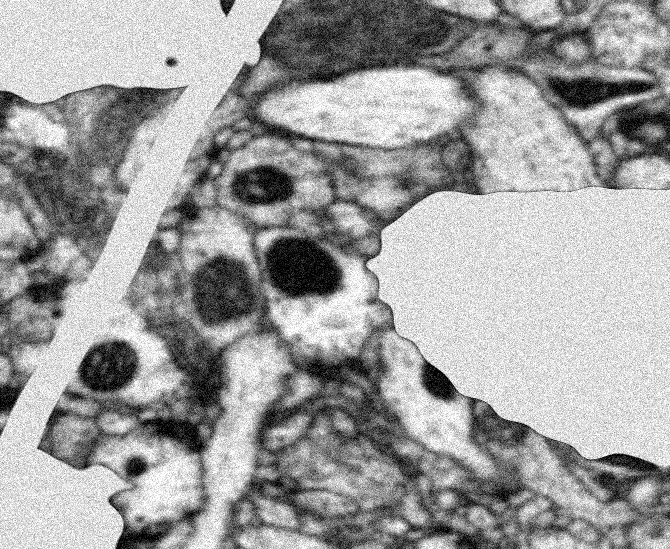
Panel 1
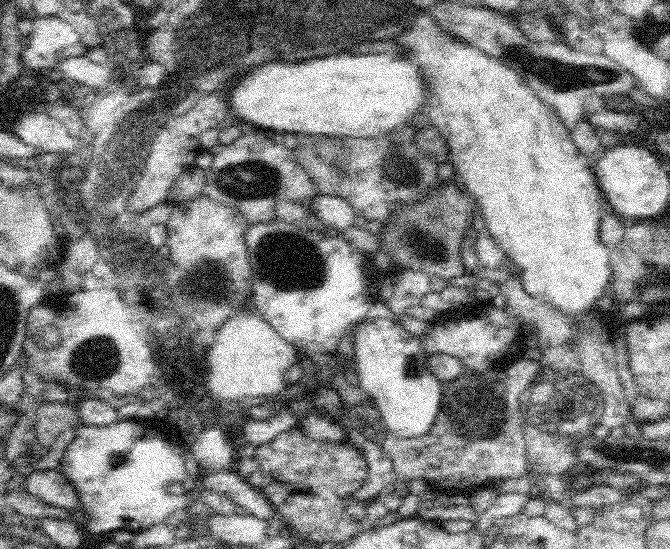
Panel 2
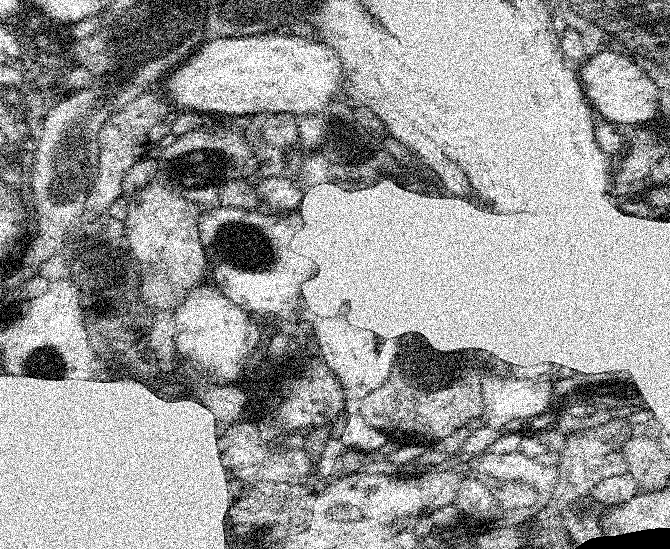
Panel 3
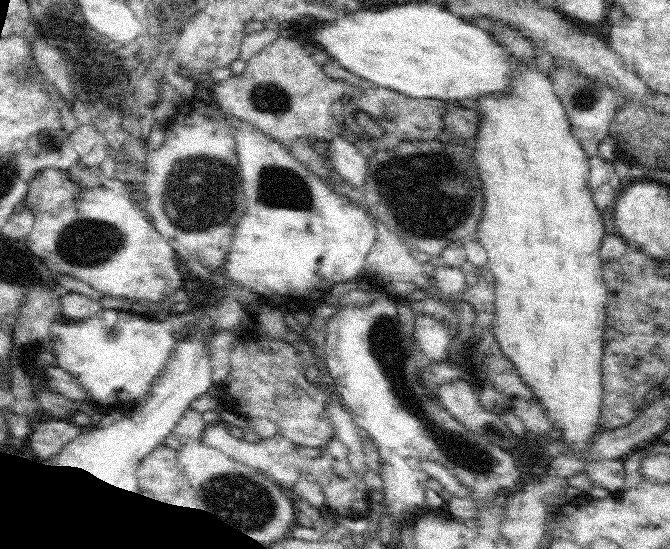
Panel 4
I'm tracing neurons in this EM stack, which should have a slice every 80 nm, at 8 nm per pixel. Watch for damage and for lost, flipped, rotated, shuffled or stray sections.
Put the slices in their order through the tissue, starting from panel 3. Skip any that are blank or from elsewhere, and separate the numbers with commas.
3, 2, 1, 4

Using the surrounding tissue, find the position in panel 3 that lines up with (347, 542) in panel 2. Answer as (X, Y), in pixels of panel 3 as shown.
(300, 534)

